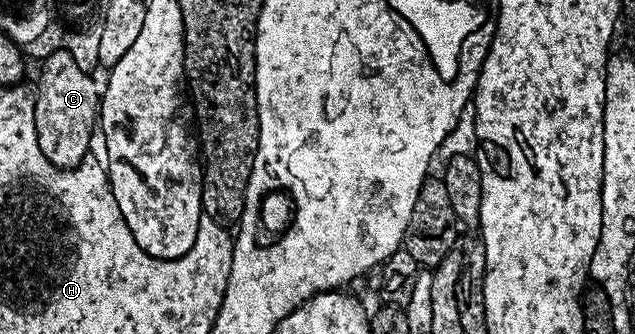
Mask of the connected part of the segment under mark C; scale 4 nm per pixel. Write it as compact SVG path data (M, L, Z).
M73 66L46 68L38 76L34 121L40 150L52 166L74 170L87 159L90 135L95 135L100 120L100 84L91 73Z

